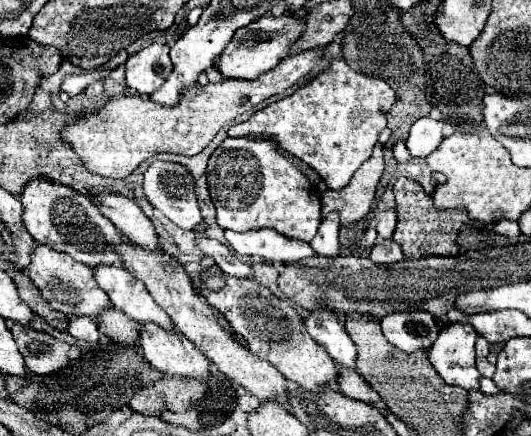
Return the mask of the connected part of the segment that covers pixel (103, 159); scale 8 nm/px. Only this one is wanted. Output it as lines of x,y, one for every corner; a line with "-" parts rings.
315,47
289,55
275,69
263,73
259,79
253,81
225,79
219,85
209,83
207,87
191,87
183,91
183,97
175,107
153,103
151,99
143,99
141,95
115,97
101,111
87,113
81,121
69,125
63,131
63,139
77,151
89,171
111,179
127,177
135,167
139,167
145,159
159,151
197,155
209,145
209,141
225,123
253,109
263,99
283,93
285,89
307,77
311,69
325,57
325,51
327,47

